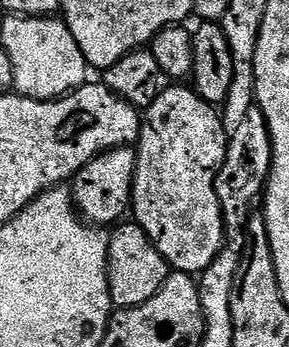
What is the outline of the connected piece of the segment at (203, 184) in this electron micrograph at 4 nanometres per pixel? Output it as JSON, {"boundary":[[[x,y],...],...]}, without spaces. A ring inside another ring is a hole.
{"boundary":[[[171,85],[171,88],[160,90],[159,95],[153,101],[153,105],[146,108],[145,118],[143,120],[143,131],[139,135],[139,142],[137,149],[140,156],[140,162],[147,165],[151,163],[151,167],[155,170],[155,180],[151,183],[151,199],[155,202],[155,211],[159,214],[159,220],[155,223],[155,228],[150,228],[149,234],[151,240],[155,242],[155,248],[157,248],[164,257],[167,258],[168,264],[175,271],[185,271],[188,273],[201,273],[209,266],[209,264],[215,262],[219,258],[221,252],[224,250],[225,244],[223,244],[223,207],[219,197],[219,187],[217,186],[219,181],[219,171],[223,168],[223,162],[227,156],[227,144],[229,142],[229,132],[223,125],[223,121],[220,112],[216,110],[214,106],[198,95],[190,86],[187,85]]]}

